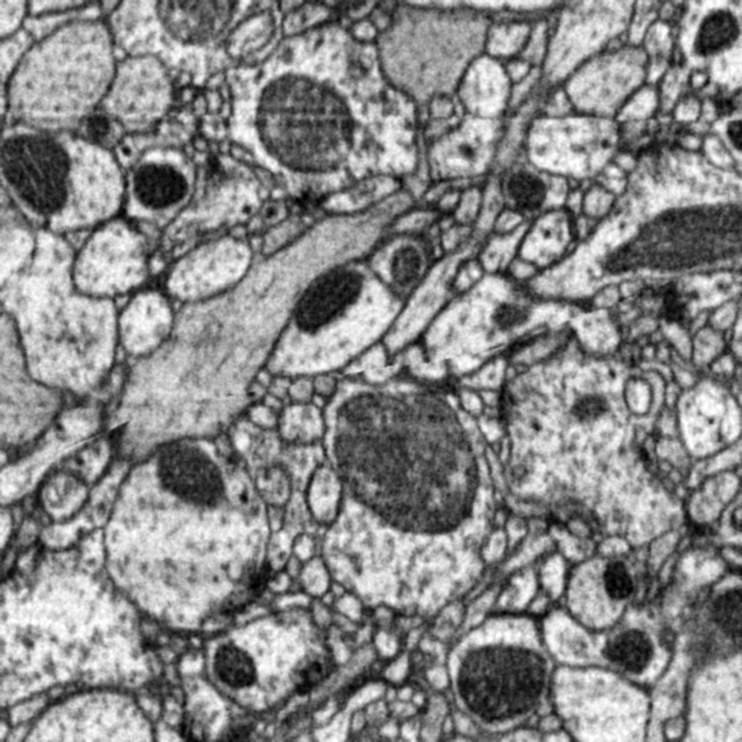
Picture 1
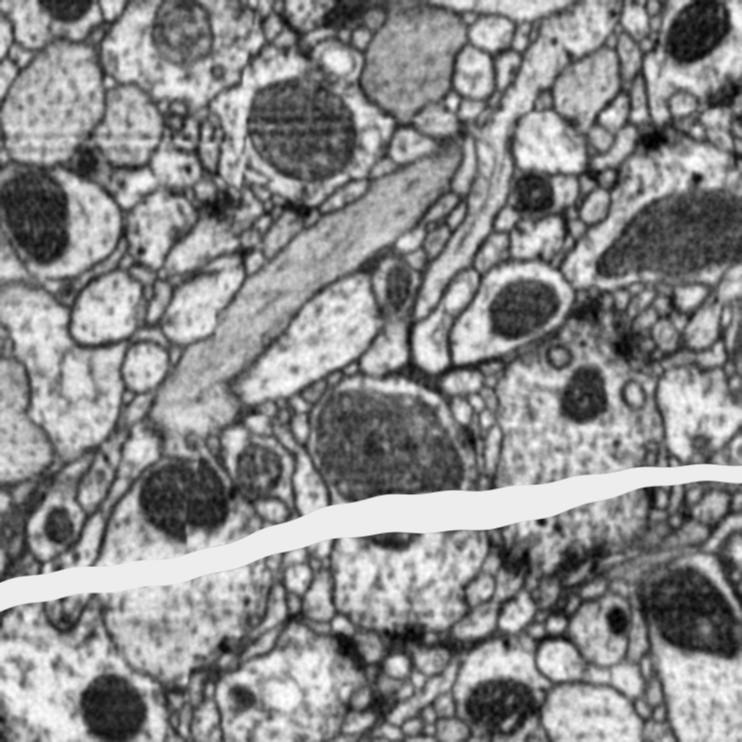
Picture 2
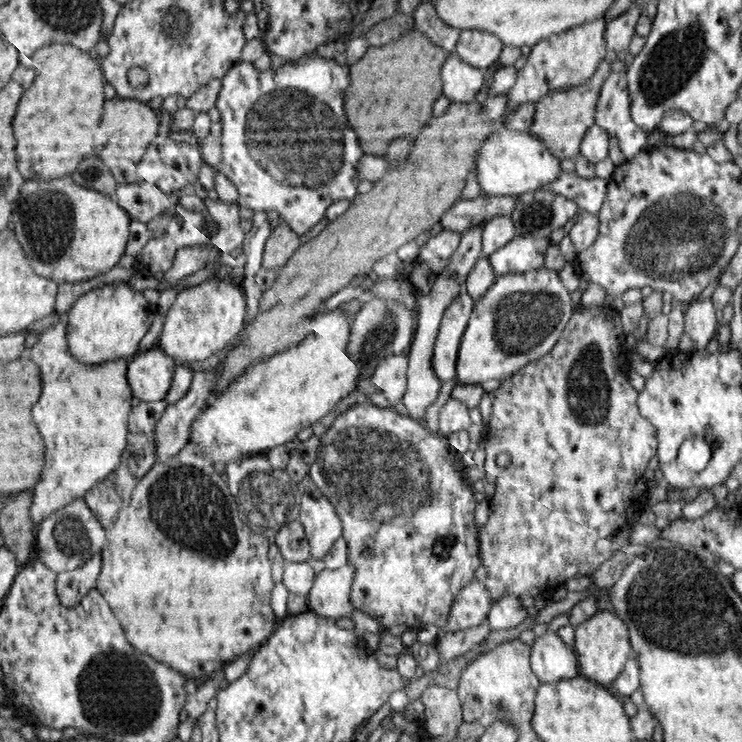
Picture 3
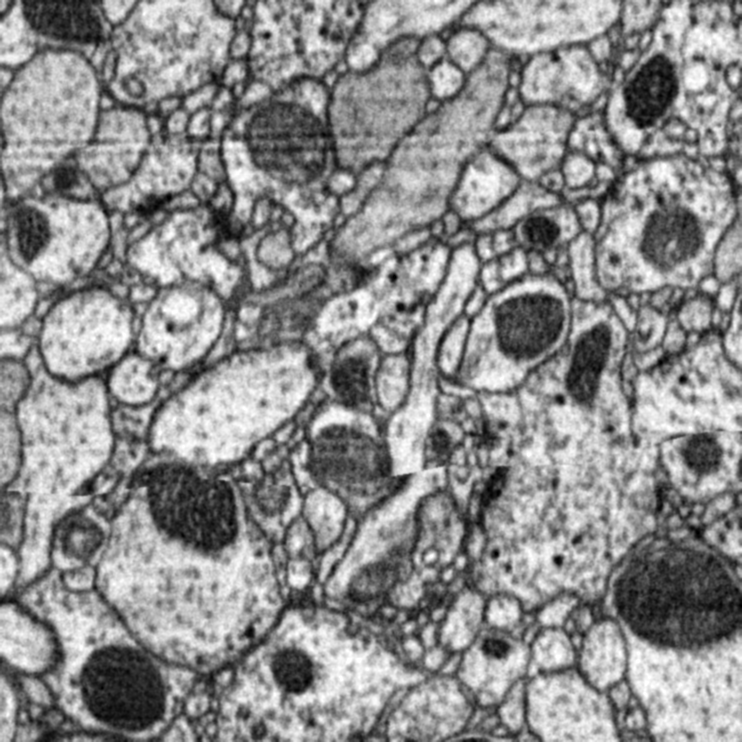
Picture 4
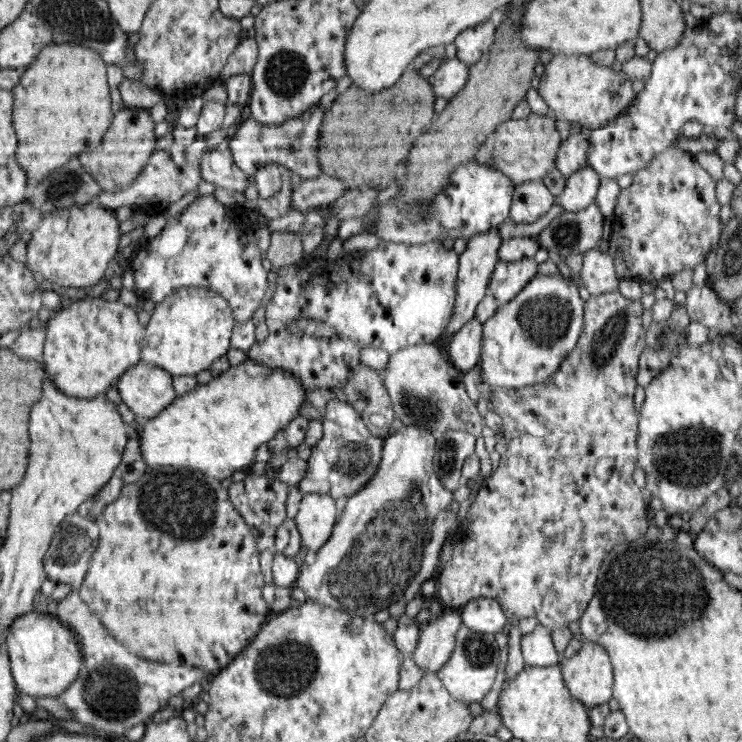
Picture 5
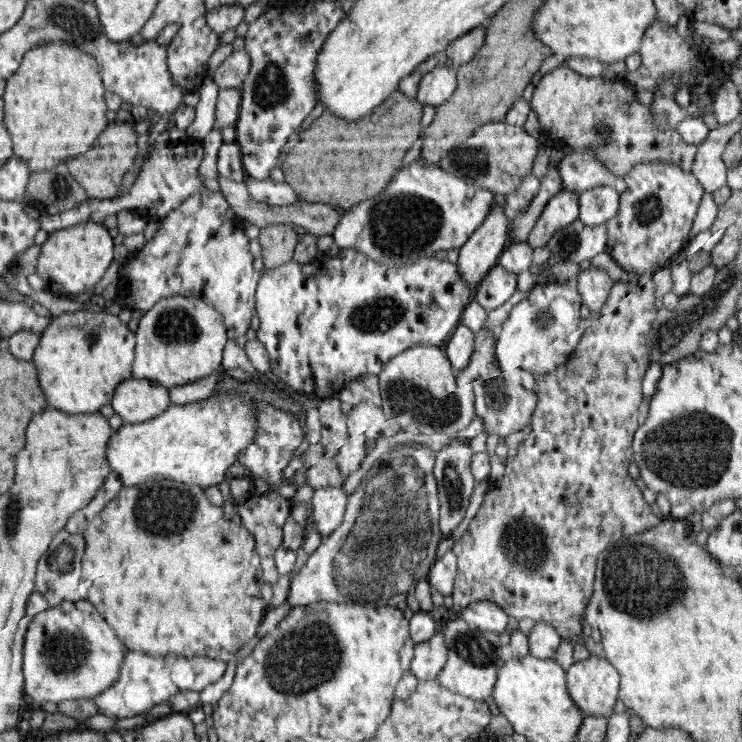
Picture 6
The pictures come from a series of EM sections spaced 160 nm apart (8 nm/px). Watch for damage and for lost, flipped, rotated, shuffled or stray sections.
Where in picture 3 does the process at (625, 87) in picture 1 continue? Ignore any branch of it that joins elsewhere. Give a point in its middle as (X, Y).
(562, 118)

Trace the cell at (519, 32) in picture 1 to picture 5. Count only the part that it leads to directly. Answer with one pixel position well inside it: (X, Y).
(471, 47)

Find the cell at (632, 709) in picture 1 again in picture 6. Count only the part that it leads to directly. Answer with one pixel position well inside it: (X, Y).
(533, 694)

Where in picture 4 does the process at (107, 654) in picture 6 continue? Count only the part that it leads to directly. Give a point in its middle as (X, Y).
(22, 642)

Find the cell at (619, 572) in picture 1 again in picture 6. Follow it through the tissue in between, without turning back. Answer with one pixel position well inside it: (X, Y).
(594, 685)

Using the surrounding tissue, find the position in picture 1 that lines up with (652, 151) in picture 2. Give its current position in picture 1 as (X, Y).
(653, 159)

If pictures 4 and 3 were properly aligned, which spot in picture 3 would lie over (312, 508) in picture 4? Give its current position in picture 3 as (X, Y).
(308, 514)

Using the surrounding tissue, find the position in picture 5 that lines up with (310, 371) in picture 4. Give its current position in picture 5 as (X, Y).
(321, 370)

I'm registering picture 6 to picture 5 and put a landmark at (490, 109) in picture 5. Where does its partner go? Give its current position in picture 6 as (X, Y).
(483, 113)

